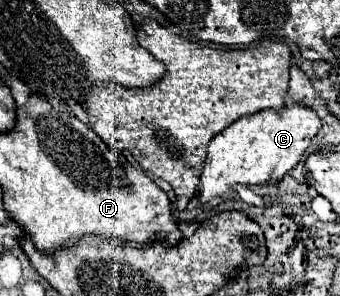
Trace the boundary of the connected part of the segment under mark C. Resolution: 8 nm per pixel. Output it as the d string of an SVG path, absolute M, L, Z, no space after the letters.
M285 102L281 110L259 110L255 114L243 116L241 120L235 120L231 126L227 126L223 132L213 136L207 152L207 162L201 174L201 184L199 184L199 200L207 204L213 198L223 198L233 184L263 184L267 180L275 182L281 180L285 172L295 168L301 162L303 152L311 144L311 138L321 130L323 122L317 116L315 110L311 110L303 102Z

